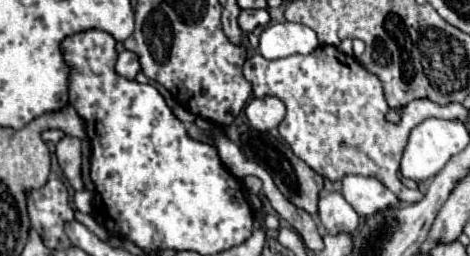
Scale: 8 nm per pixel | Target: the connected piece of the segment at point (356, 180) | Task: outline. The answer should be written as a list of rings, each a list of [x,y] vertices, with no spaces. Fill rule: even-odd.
[[[346,175],[346,179],[342,179],[342,195],[360,217],[370,217],[378,211],[400,205],[400,199],[372,177]]]

